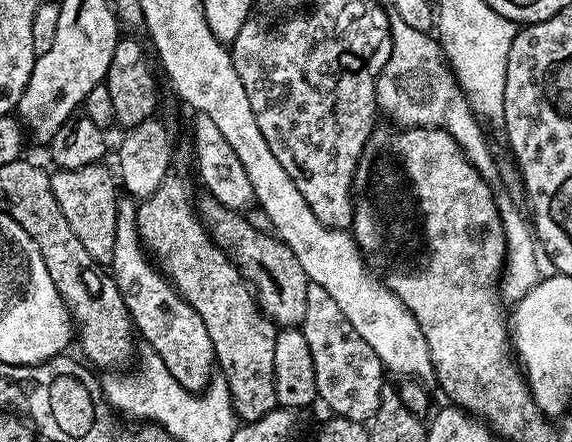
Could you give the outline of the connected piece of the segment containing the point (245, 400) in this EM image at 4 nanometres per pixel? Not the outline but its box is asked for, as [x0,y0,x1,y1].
[136,174,278,422]

